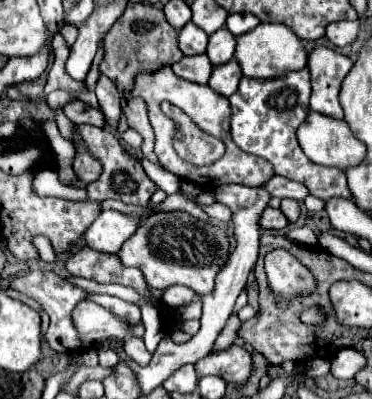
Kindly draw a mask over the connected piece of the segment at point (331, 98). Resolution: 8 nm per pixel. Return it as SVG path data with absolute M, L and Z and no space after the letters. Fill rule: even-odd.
M316 48L310 52L308 68L312 74L310 108L324 116L344 120L342 106L338 102L338 92L342 80L352 68L352 60L330 48Z

